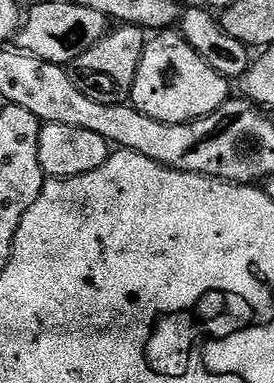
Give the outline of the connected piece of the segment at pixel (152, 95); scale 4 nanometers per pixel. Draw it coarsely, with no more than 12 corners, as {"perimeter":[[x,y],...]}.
{"perimeter":[[175,30],[144,44],[130,103],[193,123],[229,99],[229,80]]}

